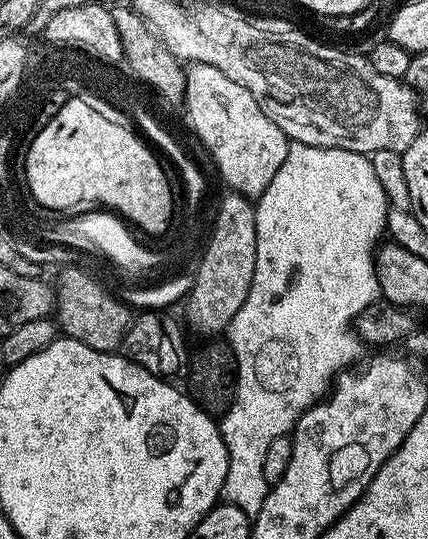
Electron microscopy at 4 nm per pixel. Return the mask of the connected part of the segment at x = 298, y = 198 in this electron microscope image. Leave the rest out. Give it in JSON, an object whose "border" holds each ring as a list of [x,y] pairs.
{"border":[[[290,143],[287,158],[283,158],[283,166],[279,166],[279,174],[271,178],[271,186],[261,196],[256,197],[255,234],[257,235],[257,253],[255,254],[255,278],[251,282],[251,290],[247,294],[247,302],[239,306],[239,314],[230,322],[227,329],[227,343],[233,349],[237,359],[237,396],[229,411],[220,417],[219,427],[221,437],[225,440],[229,461],[227,462],[227,478],[225,479],[224,503],[239,506],[254,517],[259,514],[263,502],[267,498],[271,482],[263,474],[263,458],[267,454],[267,446],[275,442],[275,438],[289,436],[297,424],[297,419],[318,400],[326,395],[335,377],[354,367],[357,359],[362,359],[363,343],[351,325],[361,310],[376,302],[381,296],[377,281],[377,267],[373,261],[374,255],[386,235],[385,219],[391,207],[383,194],[383,186],[379,186],[379,178],[375,175],[372,159],[364,152],[352,152],[342,148],[320,148],[306,144]]]}

